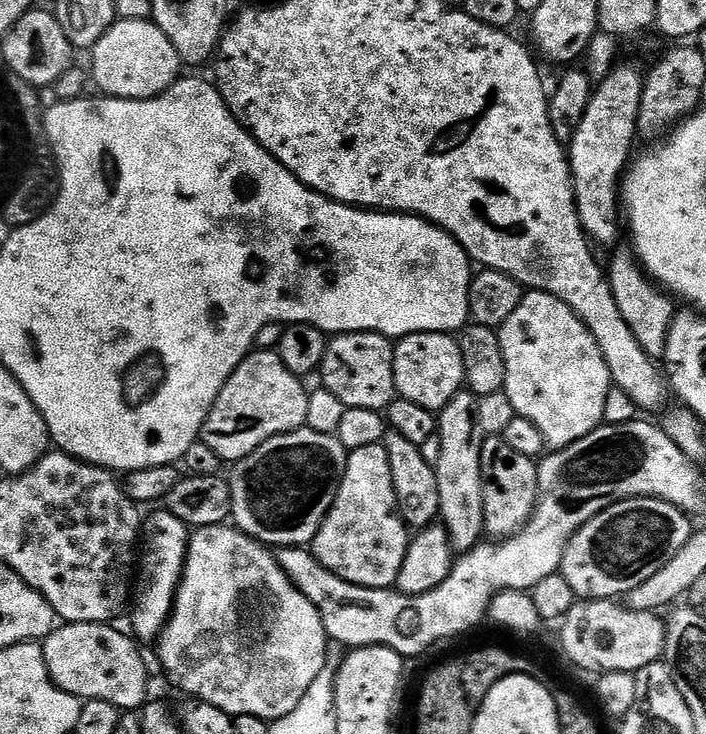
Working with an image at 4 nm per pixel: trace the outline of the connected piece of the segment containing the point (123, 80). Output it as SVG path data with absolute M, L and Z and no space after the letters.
M117 19L112 29L91 48L90 56L92 56L90 76L95 87L97 84L104 91L101 93L105 97L117 96L120 100L152 100L155 96L161 96L170 85L176 83L182 71L180 56L174 50L170 38L166 38L166 34L162 34L160 27L152 20Z

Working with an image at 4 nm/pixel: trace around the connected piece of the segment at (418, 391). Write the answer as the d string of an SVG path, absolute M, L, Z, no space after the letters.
M419 332L413 336L405 336L394 348L394 382L397 393L410 402L418 402L418 406L426 406L434 413L454 398L454 394L465 387L464 367L459 343L446 332Z

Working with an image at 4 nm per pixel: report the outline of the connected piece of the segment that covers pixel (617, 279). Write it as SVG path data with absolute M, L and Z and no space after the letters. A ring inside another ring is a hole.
M631 251L616 252L612 261L606 264L608 285L614 294L614 302L618 302L618 311L626 318L626 326L630 326L634 338L638 338L638 346L646 350L651 360L663 361L666 350L666 338L670 334L674 315L673 297L665 289L655 283L651 276L640 266L639 260Z

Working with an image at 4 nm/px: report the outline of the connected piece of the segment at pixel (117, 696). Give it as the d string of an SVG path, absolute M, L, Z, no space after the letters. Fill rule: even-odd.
M61 623L42 641L44 661L48 667L48 677L59 688L79 696L81 700L101 700L110 702L121 710L143 709L148 696L148 668L144 665L144 656L139 652L137 641L131 635L119 632L106 624L70 624Z

